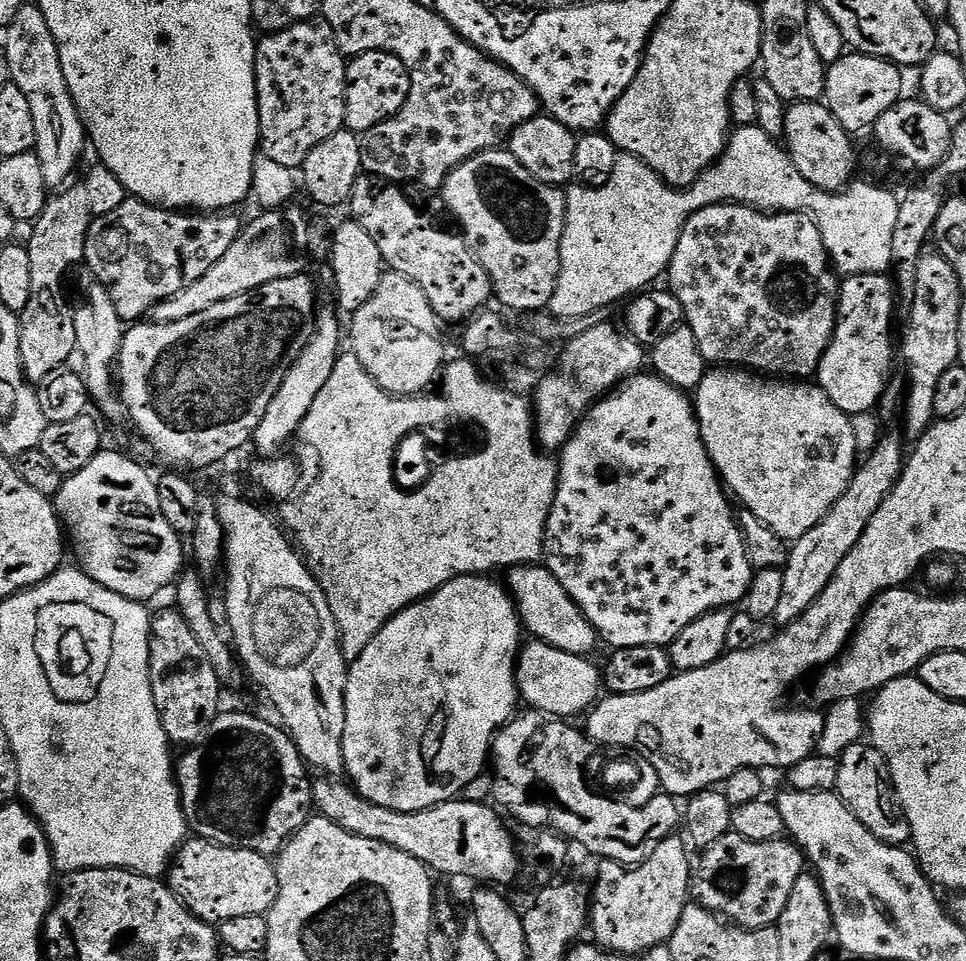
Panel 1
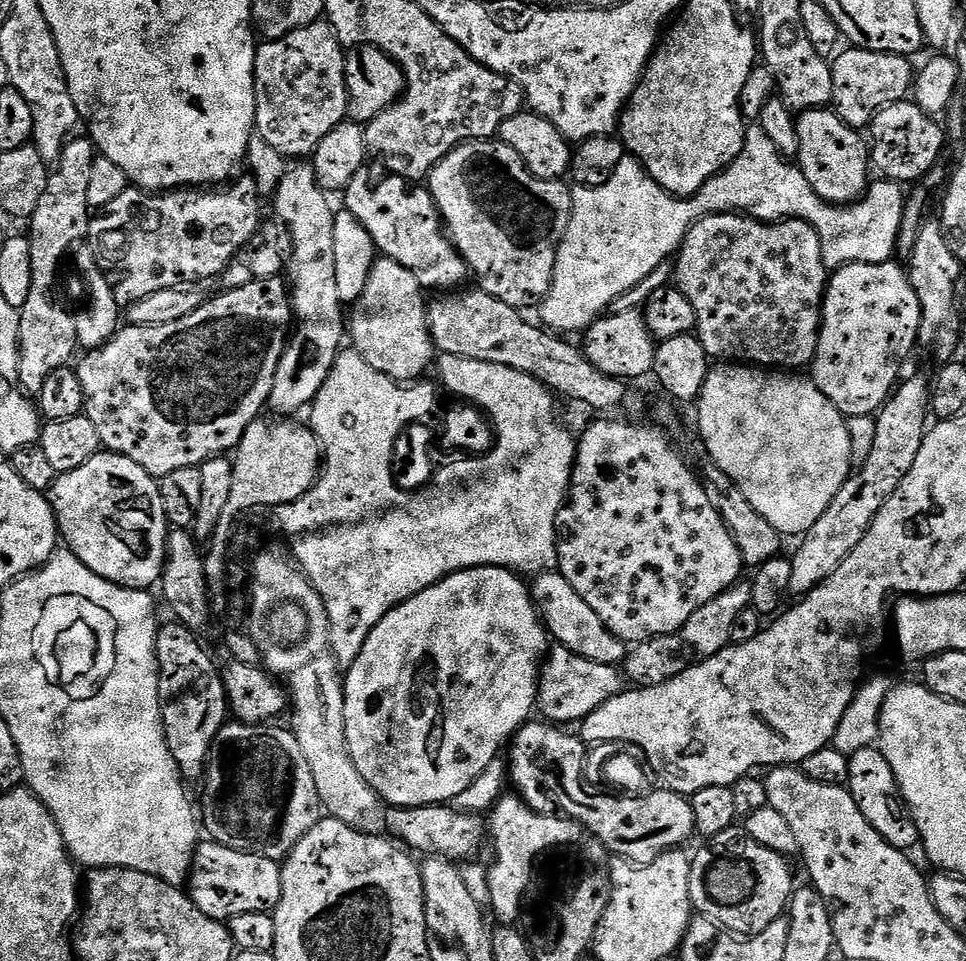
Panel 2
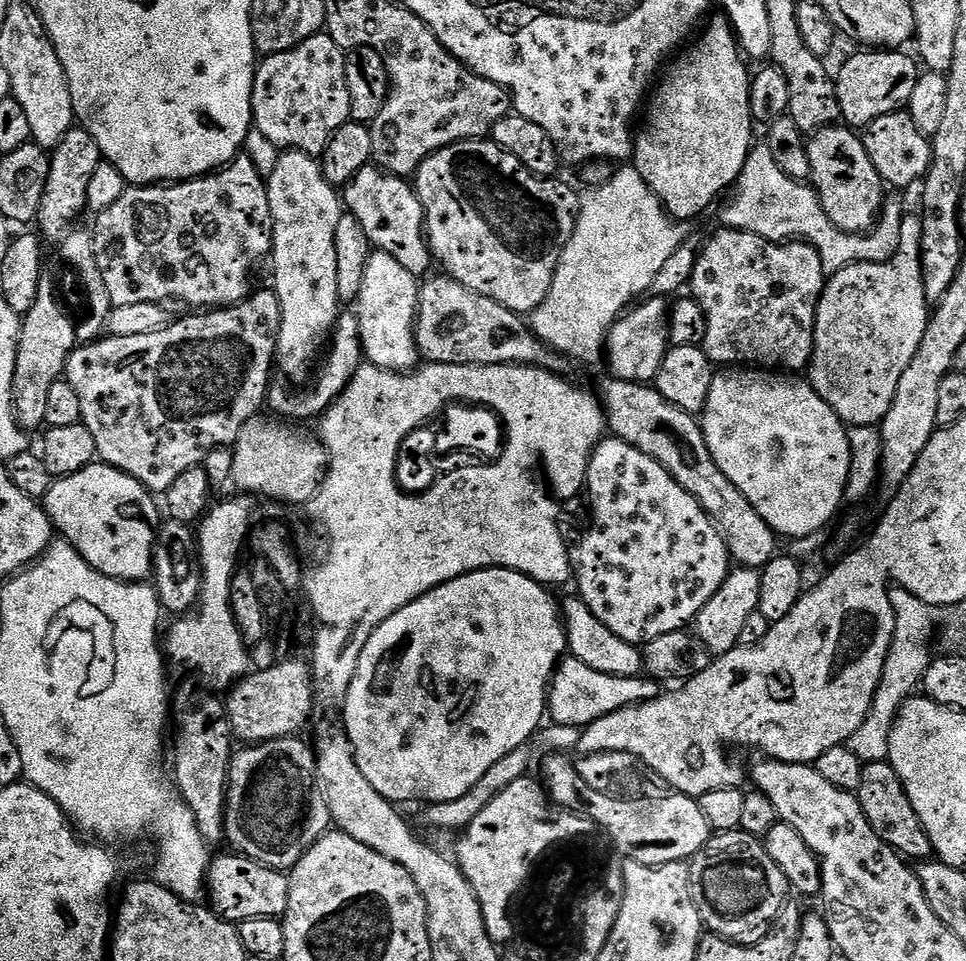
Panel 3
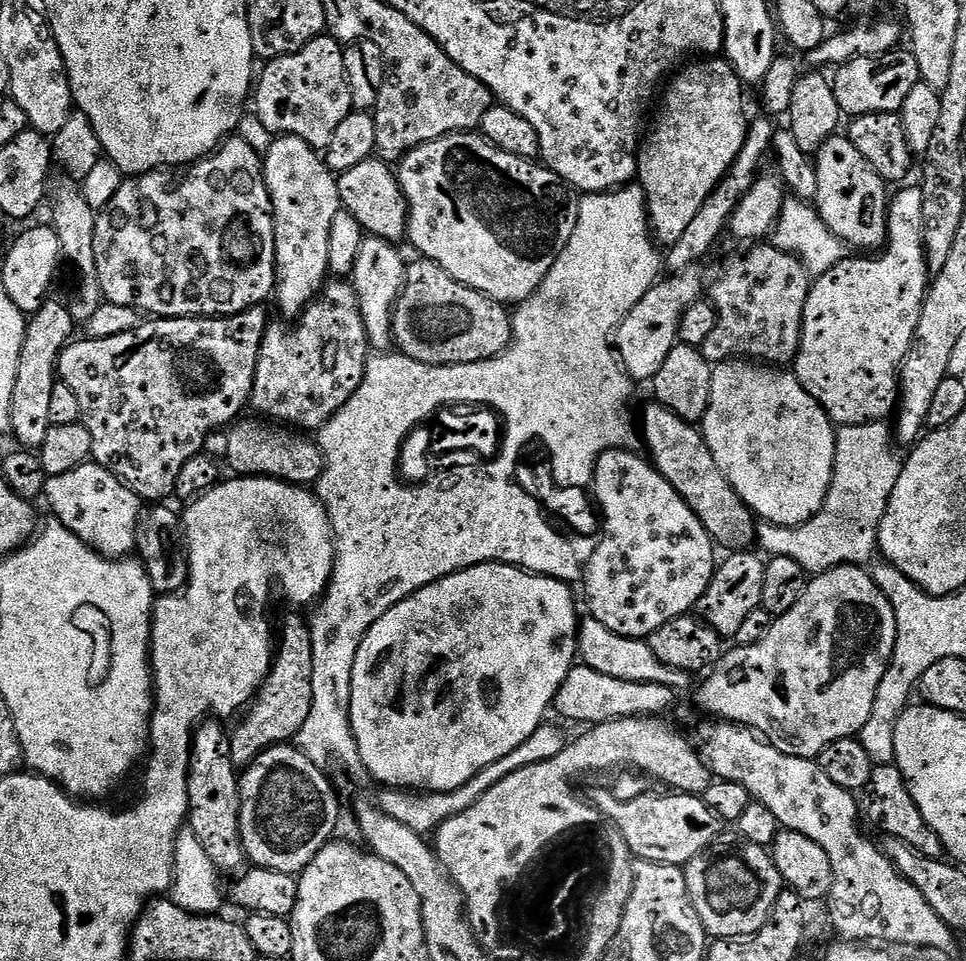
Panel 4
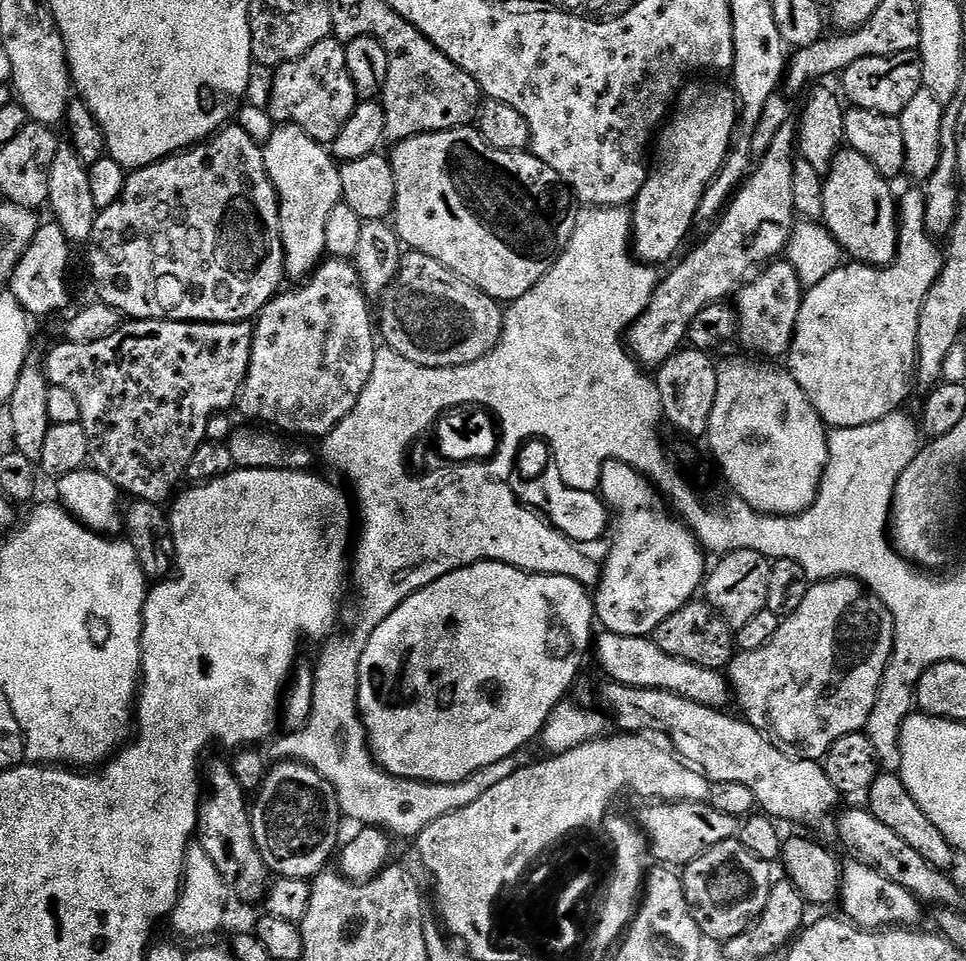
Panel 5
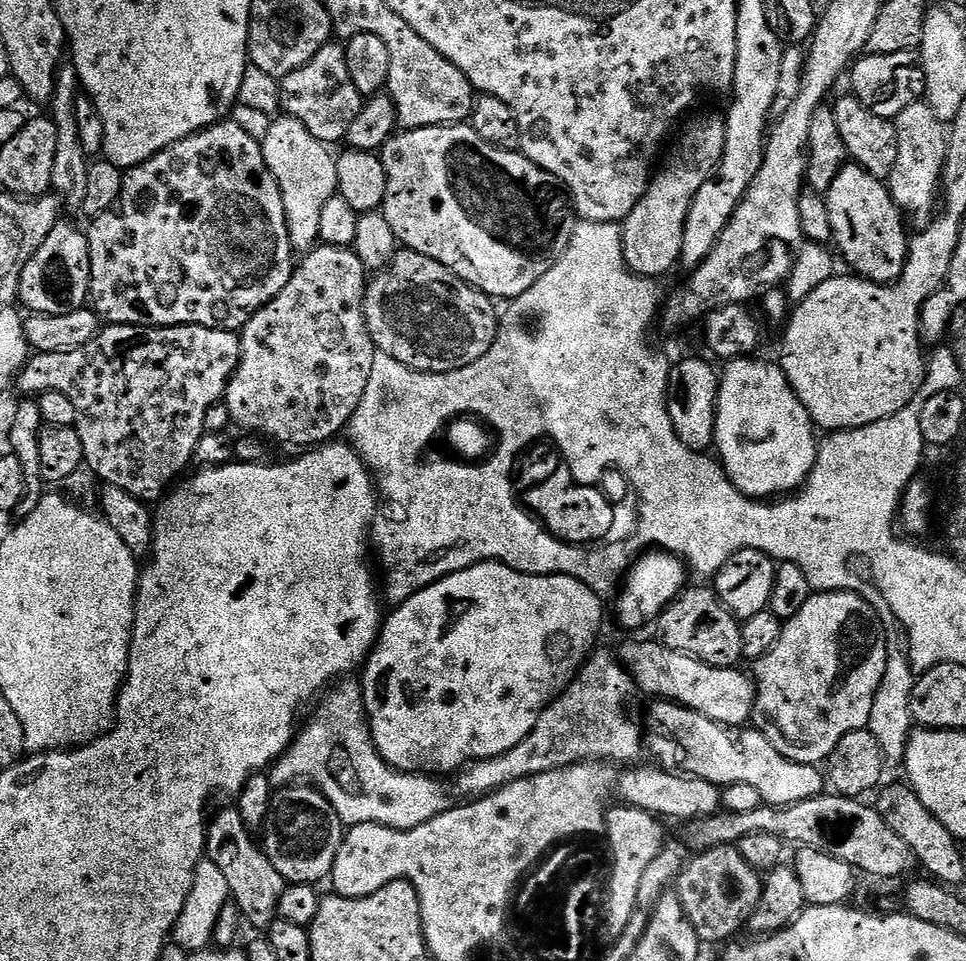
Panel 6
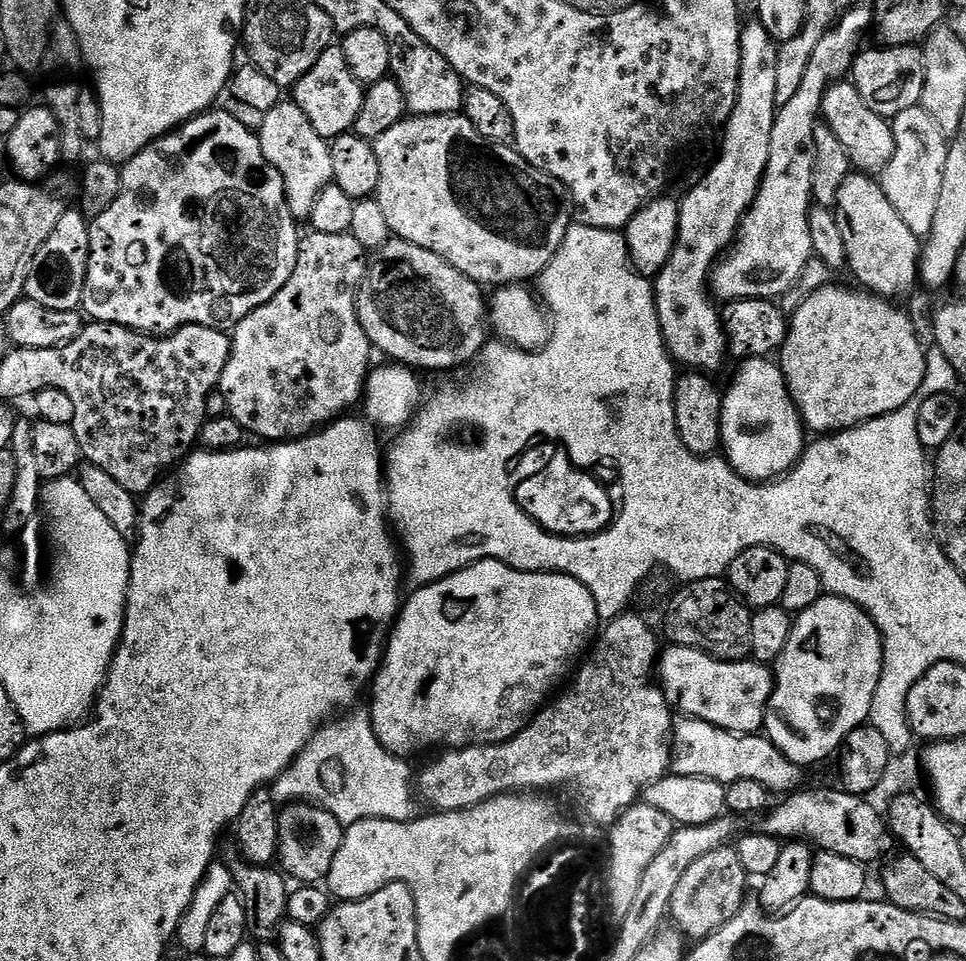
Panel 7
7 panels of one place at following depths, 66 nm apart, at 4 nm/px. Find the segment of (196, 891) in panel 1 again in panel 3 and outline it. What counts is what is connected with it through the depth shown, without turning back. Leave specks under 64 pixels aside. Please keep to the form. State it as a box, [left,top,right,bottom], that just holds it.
[206,856,290,922]

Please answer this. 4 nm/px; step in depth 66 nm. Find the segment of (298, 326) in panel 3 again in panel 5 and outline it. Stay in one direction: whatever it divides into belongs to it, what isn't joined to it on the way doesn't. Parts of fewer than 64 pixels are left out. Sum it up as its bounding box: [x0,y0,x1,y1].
[263,124,342,282]

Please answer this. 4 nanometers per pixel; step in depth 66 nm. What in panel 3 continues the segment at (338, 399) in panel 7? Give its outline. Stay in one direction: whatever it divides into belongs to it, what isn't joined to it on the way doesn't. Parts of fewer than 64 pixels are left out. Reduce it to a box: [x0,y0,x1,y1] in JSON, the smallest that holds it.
[266,315,361,422]

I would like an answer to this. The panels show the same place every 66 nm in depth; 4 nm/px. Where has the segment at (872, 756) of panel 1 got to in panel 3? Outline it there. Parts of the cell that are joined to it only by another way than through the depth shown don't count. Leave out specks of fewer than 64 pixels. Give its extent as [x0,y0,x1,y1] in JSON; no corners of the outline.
[858,760,933,862]

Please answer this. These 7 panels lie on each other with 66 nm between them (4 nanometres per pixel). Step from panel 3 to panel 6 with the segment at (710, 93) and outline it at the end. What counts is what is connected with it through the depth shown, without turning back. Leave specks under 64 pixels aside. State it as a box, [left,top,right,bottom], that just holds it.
[622,116,726,278]

